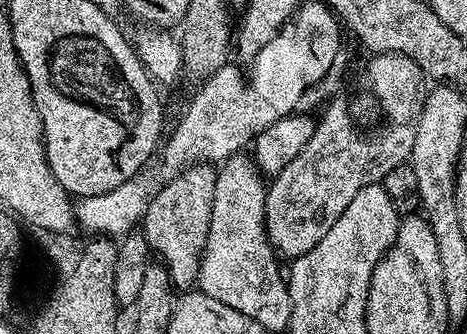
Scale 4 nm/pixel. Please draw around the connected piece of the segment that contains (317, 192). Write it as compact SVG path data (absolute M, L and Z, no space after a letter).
M377 53L371 60L368 65L368 85L384 112L384 125L377 129L359 129L348 110L347 99L340 97L341 95L333 96L323 106L324 114L319 114L314 135L310 135L310 143L306 143L306 147L298 151L298 159L286 163L286 167L282 167L282 171L275 174L267 186L264 230L268 233L269 244L281 258L295 259L306 255L306 251L313 249L326 235L326 231L334 227L342 211L350 207L350 199L354 199L354 195L358 195L362 187L381 184L384 177L394 171L394 167L405 164L412 156L416 121L420 117L420 107L426 96L424 72L418 67L418 63L414 63L414 59L402 53Z

